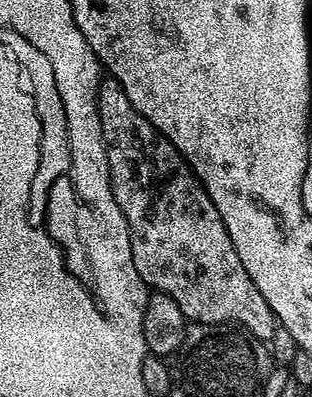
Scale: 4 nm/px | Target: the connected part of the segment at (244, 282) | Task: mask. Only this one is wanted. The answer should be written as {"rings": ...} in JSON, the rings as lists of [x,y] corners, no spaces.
{"rings":[[[105,76],[105,79],[101,82],[101,87],[99,87],[98,90],[96,87],[95,115],[101,125],[103,140],[105,141],[105,151],[107,152],[107,160],[109,161],[111,192],[115,196],[115,204],[119,208],[119,212],[123,212],[123,216],[129,225],[131,256],[133,257],[133,263],[139,272],[141,281],[145,283],[146,287],[152,288],[154,291],[171,296],[171,300],[175,300],[175,304],[179,304],[179,308],[190,323],[224,322],[226,324],[240,324],[253,335],[254,339],[272,339],[275,329],[274,312],[267,304],[267,300],[263,300],[263,292],[259,292],[259,288],[255,288],[251,276],[247,276],[247,268],[243,268],[243,260],[239,260],[239,252],[235,252],[235,244],[231,244],[231,236],[227,232],[227,228],[223,224],[223,220],[211,200],[211,196],[207,196],[207,192],[201,187],[201,181],[199,181],[196,174],[193,173],[193,167],[190,166],[189,163],[185,161],[185,157],[183,157],[168,140],[158,134],[152,124],[135,109],[129,97],[125,95],[125,89],[123,89],[120,82],[112,76]]]}

